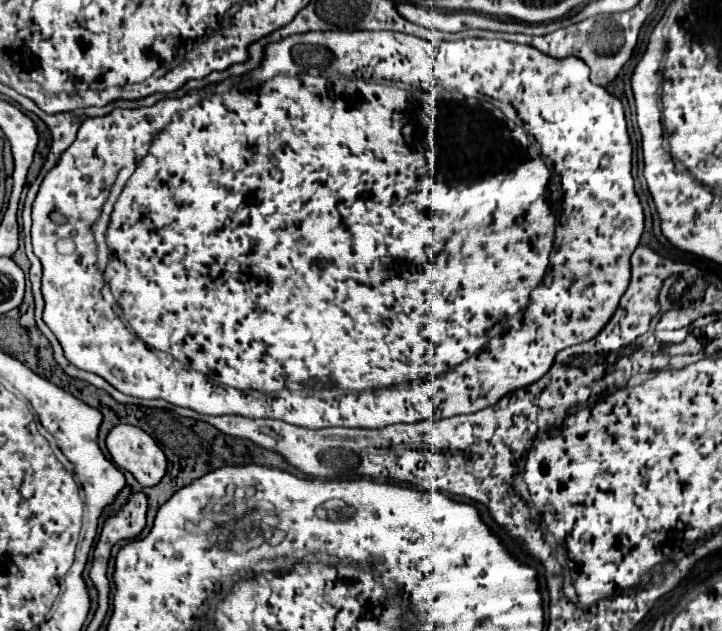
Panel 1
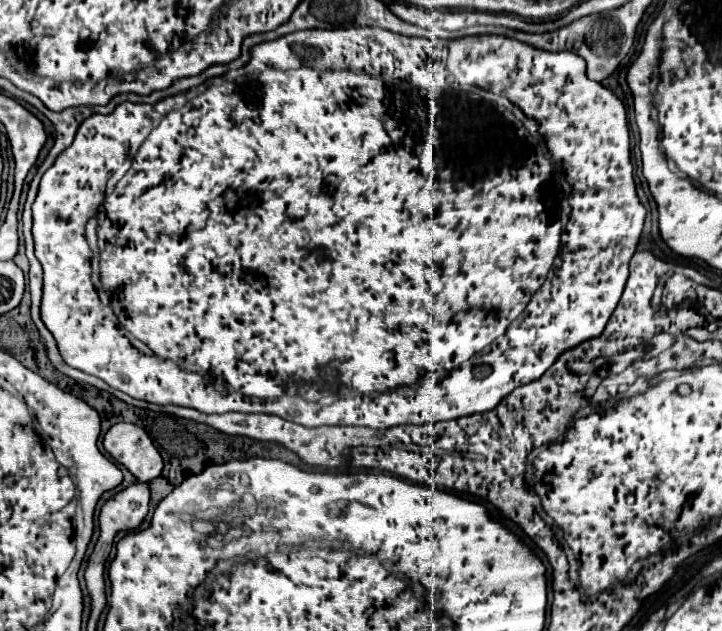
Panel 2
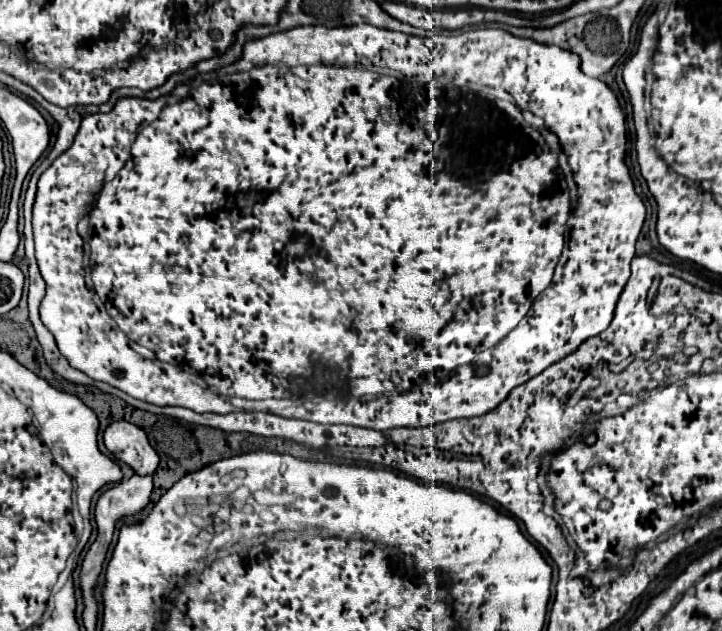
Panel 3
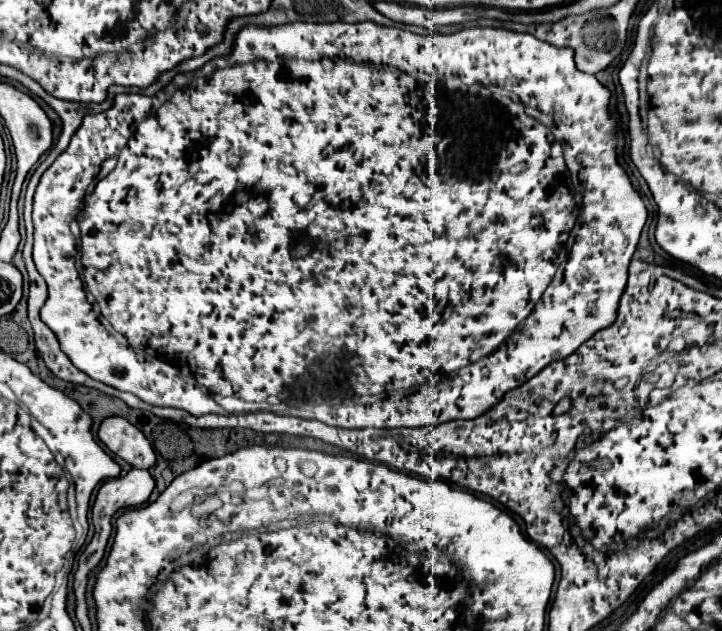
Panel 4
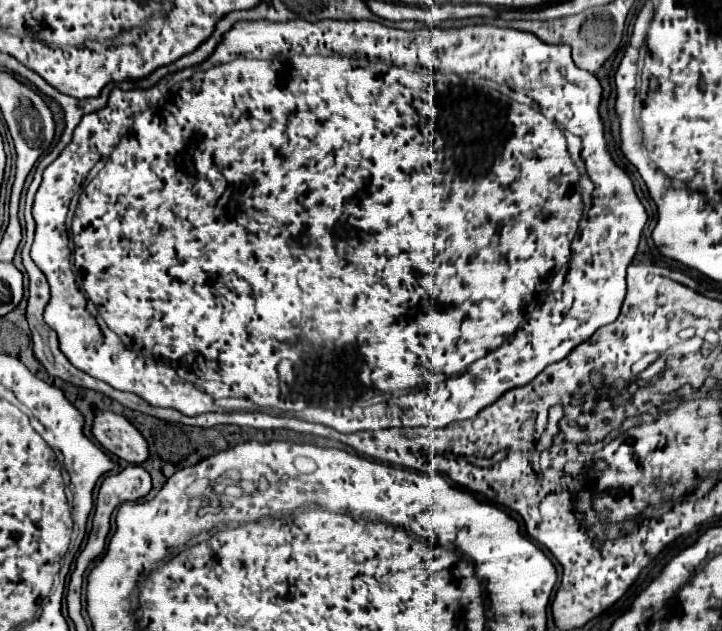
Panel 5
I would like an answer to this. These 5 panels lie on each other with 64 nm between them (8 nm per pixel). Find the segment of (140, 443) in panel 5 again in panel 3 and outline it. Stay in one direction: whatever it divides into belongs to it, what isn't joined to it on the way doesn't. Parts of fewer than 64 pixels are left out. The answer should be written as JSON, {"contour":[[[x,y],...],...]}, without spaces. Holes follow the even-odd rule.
{"contour":[[[116,420],[106,426],[102,438],[108,452],[132,466],[136,474],[154,474],[158,468],[160,458],[150,446],[148,436],[142,428],[126,420]]]}

